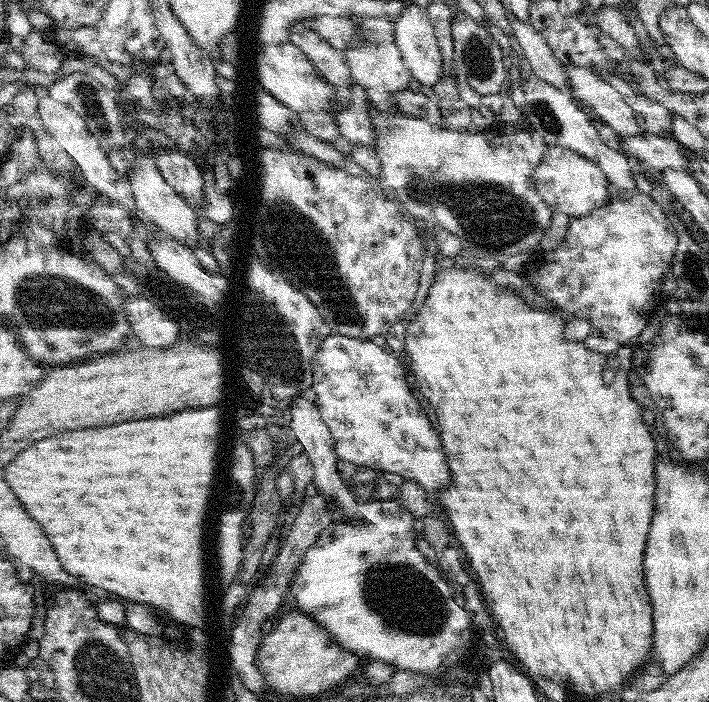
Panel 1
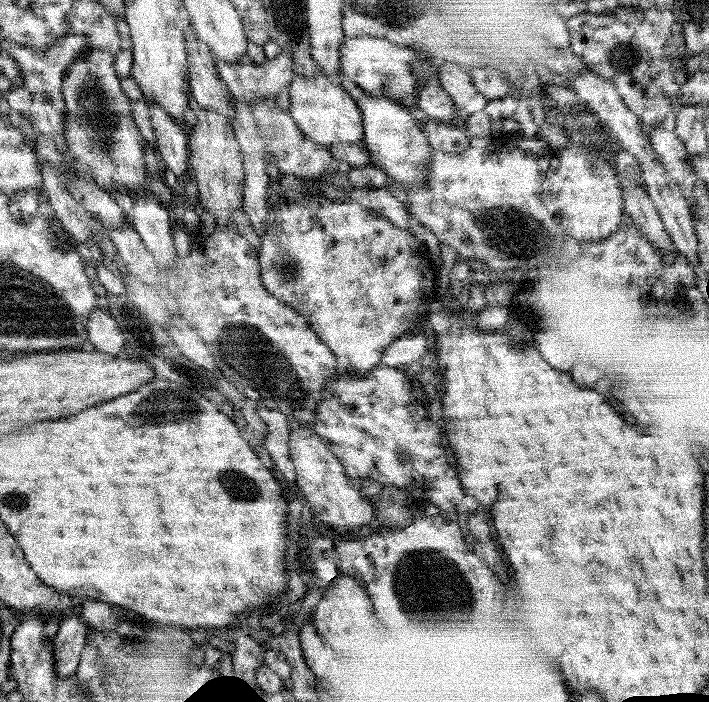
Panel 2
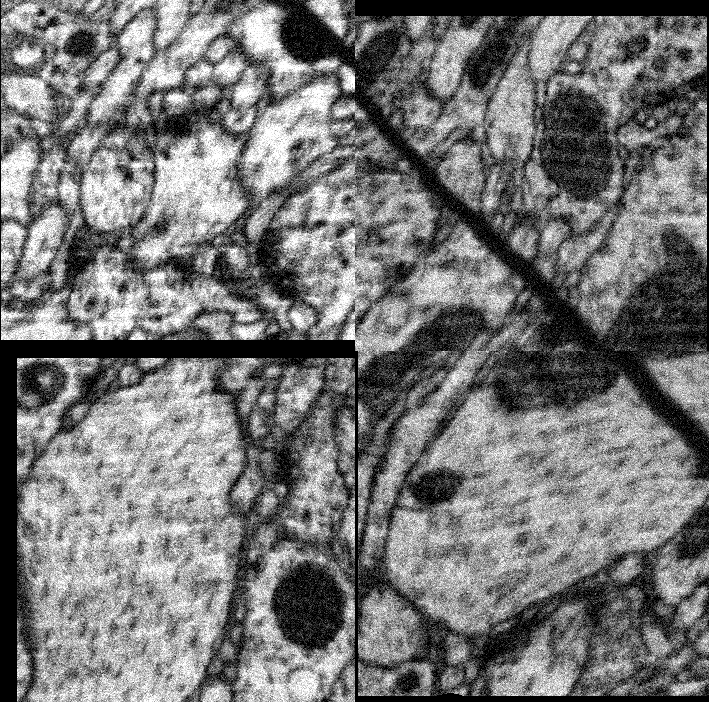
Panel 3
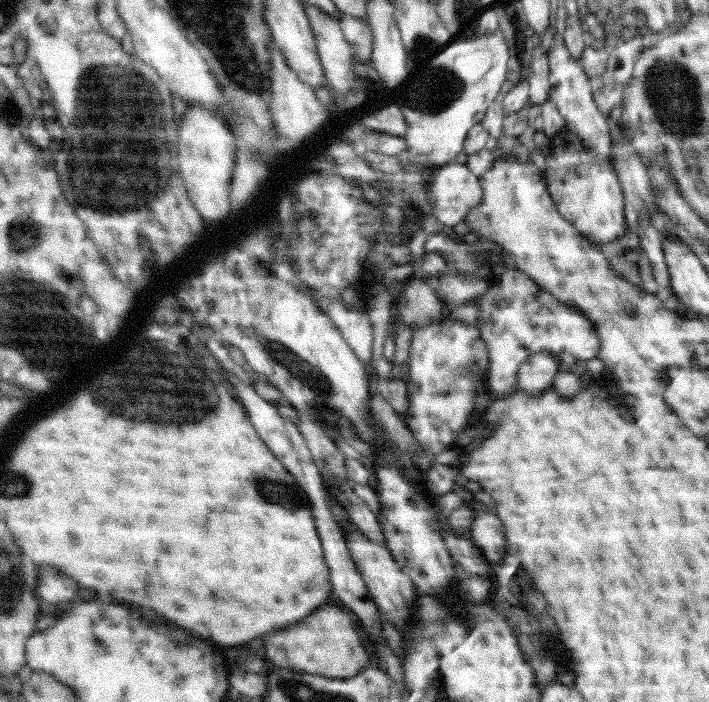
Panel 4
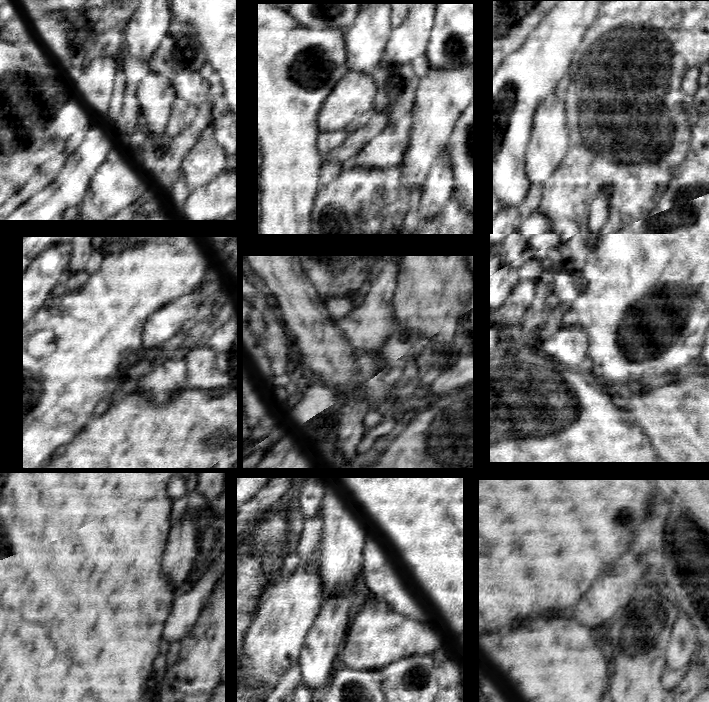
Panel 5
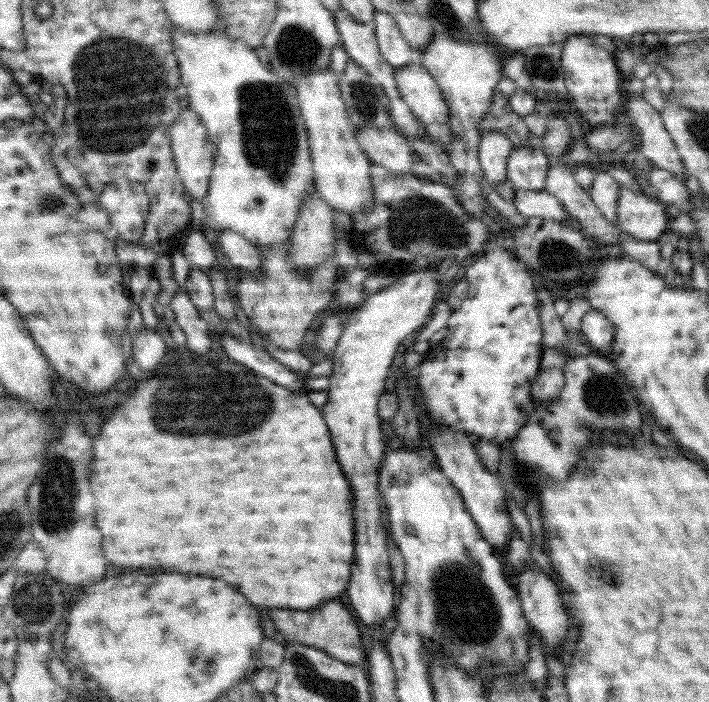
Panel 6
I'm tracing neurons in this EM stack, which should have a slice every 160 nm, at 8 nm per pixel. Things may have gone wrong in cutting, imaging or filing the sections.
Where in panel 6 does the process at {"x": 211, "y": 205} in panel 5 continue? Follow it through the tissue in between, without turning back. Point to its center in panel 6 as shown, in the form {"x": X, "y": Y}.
{"x": 532, "y": 204}

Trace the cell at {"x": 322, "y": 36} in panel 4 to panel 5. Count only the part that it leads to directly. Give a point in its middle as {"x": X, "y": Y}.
{"x": 408, "y": 41}

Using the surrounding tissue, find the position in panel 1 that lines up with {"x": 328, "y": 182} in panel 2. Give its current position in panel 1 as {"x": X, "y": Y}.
{"x": 322, "y": 150}

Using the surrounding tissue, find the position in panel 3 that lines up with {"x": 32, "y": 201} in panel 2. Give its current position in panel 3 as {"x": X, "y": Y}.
{"x": 648, "y": 216}

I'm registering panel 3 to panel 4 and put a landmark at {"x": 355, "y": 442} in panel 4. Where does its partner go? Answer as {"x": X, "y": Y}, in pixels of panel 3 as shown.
{"x": 348, "y": 420}

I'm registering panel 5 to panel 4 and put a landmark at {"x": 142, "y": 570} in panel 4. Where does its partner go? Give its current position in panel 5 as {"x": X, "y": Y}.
{"x": 511, "y": 599}

